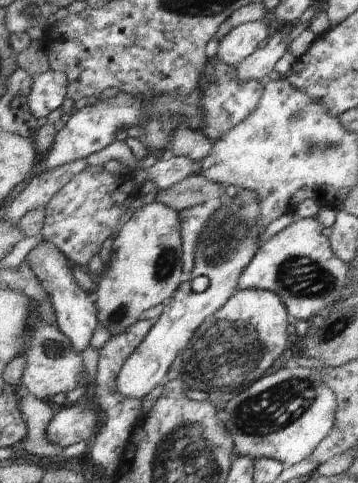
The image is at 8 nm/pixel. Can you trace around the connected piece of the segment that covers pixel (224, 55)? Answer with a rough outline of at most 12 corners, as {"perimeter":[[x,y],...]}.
{"perimeter":[[257,20],[238,25],[221,39],[217,57],[237,66],[269,37]]}

